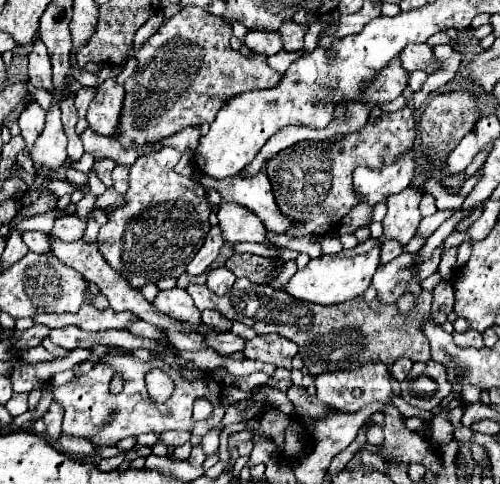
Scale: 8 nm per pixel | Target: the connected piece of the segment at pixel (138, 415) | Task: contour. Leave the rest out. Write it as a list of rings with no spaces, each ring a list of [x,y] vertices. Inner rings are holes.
[[[109,354],[103,362],[95,364],[91,368],[91,372],[77,376],[63,386],[57,386],[55,382],[51,382],[51,388],[53,388],[53,392],[51,392],[53,400],[63,408],[63,434],[89,438],[95,446],[115,446],[121,438],[139,436],[145,432],[161,434],[167,430],[187,430],[187,432],[195,434],[195,430],[199,430],[203,426],[207,426],[207,432],[209,432],[209,430],[221,426],[221,420],[225,416],[225,406],[221,402],[221,392],[223,392],[221,384],[211,380],[209,374],[199,374],[195,380],[187,380],[181,372],[177,372],[175,368],[171,368],[169,364],[165,364],[159,358],[155,358],[151,362],[141,362],[133,354],[121,354],[121,356]],[[151,368],[165,370],[175,382],[175,392],[165,404],[153,402],[147,394],[143,376]],[[115,372],[121,372],[125,378],[123,392],[117,396],[109,394],[109,380]],[[199,396],[205,396],[213,402],[213,414],[205,424],[203,422],[197,424],[191,418],[193,400]]]

